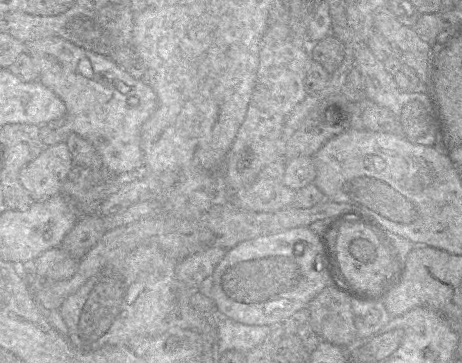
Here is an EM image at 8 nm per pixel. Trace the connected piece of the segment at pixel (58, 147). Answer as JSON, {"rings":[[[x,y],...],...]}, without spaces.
{"rings":[[[65,141],[44,147],[19,173],[19,181],[33,202],[60,193],[74,161]]]}

